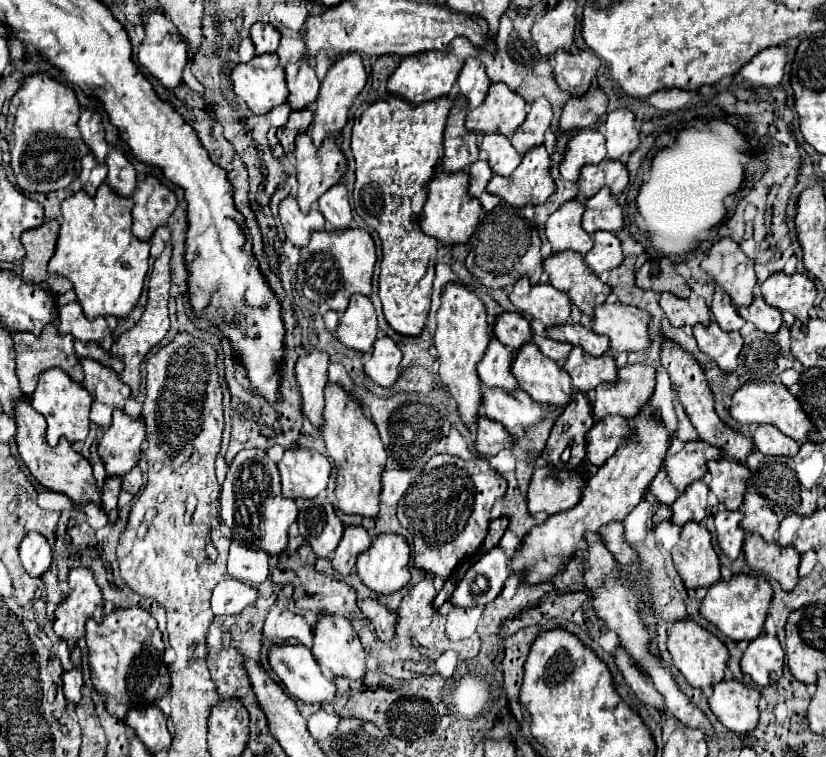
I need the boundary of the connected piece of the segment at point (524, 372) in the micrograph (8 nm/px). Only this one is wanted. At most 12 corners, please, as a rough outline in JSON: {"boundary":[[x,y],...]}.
{"boundary":[[525,342],[511,360],[521,390],[541,404],[571,396],[565,370]]}

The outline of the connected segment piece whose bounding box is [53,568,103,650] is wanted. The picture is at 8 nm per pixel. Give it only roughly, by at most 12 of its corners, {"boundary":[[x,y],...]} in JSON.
{"boundary":[[87,568],[55,610],[55,634],[73,650],[85,622],[103,620],[103,596]]}

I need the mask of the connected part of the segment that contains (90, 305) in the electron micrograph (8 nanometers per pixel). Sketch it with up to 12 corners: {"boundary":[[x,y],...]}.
{"boundary":[[101,184],[61,202],[47,268],[89,320],[125,318],[149,242]]}

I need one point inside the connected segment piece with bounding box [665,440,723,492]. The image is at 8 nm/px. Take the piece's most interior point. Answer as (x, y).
(690, 464)

